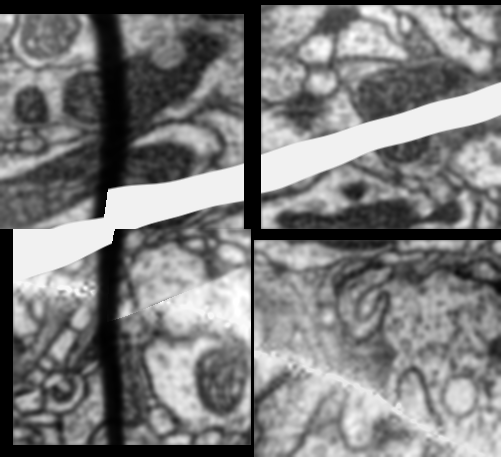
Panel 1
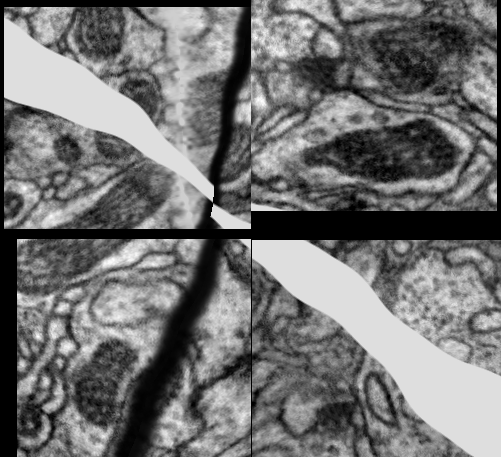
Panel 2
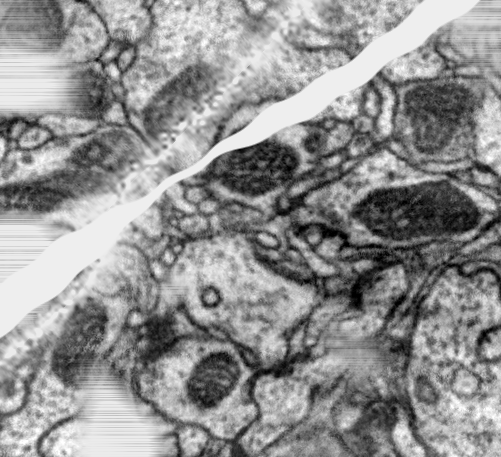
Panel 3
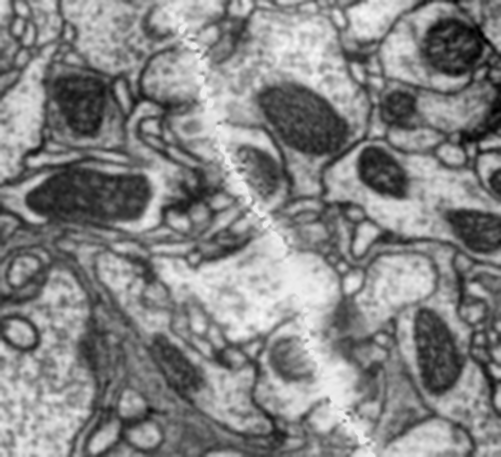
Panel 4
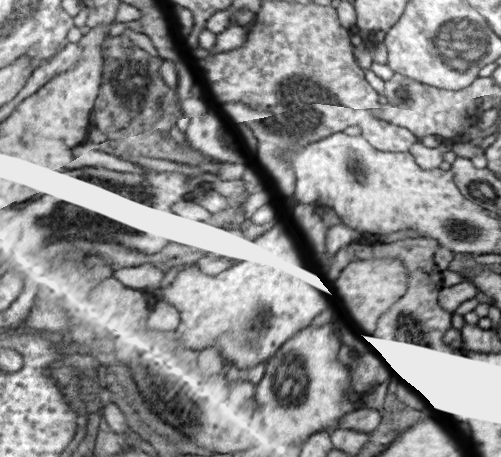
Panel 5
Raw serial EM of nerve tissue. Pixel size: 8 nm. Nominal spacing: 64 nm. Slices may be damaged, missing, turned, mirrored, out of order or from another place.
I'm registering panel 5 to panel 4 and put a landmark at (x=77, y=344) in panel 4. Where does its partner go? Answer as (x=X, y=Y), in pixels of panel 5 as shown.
(x=63, y=365)

